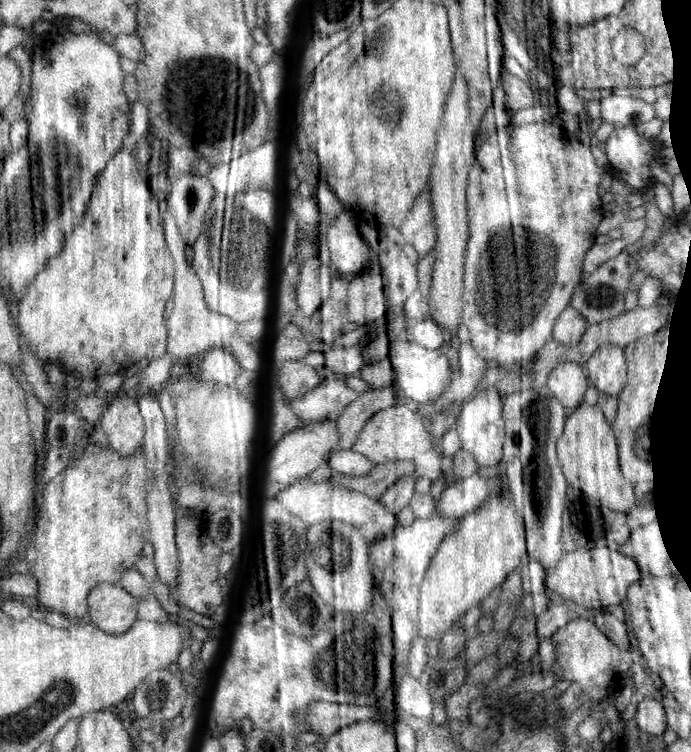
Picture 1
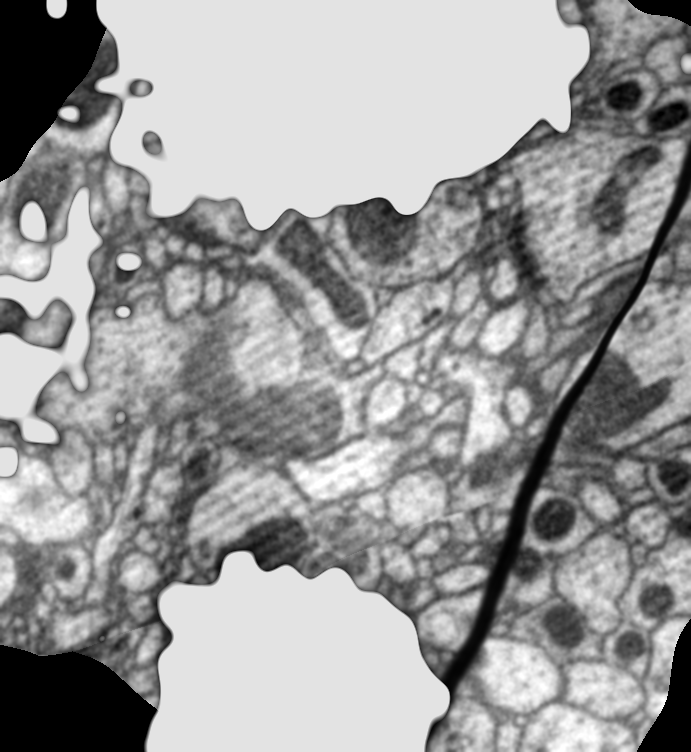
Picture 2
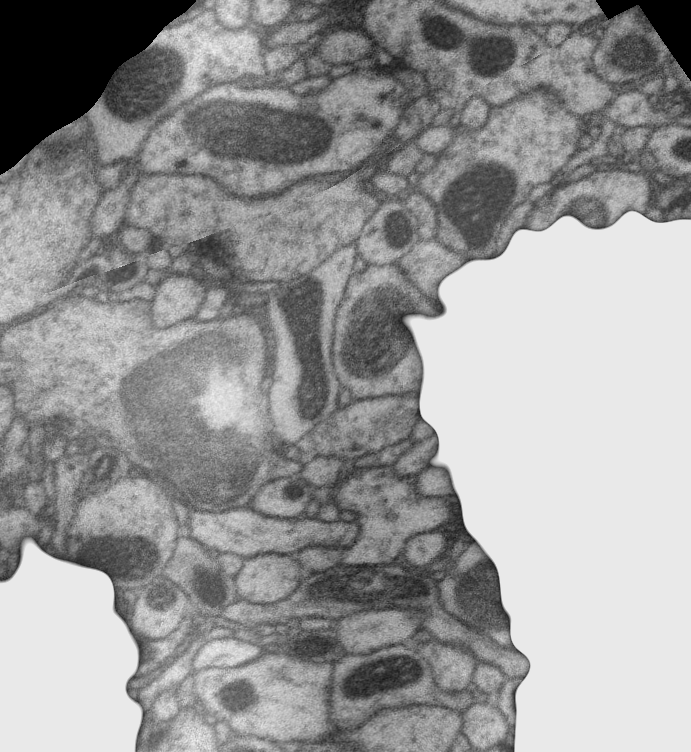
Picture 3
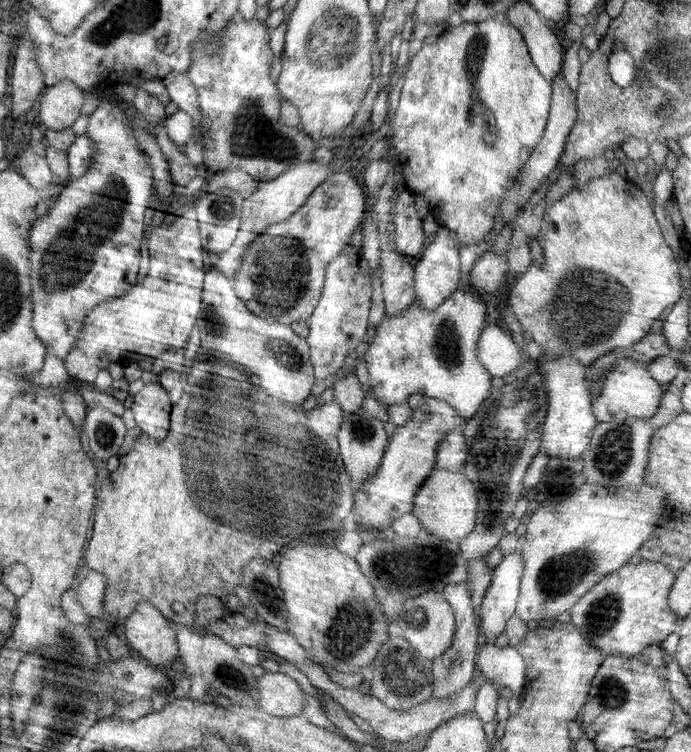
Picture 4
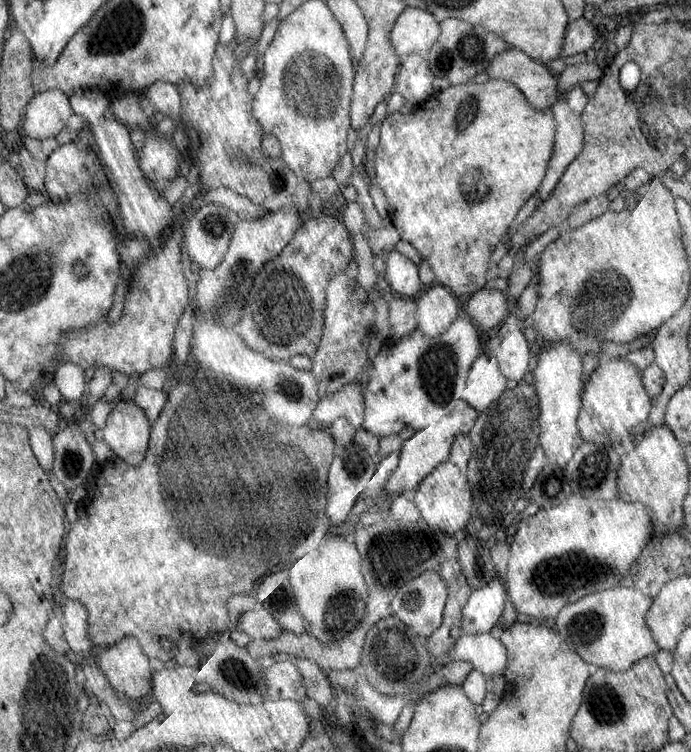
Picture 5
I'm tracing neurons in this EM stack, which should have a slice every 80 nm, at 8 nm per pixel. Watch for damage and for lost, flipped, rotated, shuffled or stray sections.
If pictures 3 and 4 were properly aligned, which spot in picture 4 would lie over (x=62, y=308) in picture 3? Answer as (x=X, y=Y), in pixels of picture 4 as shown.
(x=100, y=496)

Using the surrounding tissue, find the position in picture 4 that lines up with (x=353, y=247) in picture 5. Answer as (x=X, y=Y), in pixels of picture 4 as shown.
(x=360, y=205)

